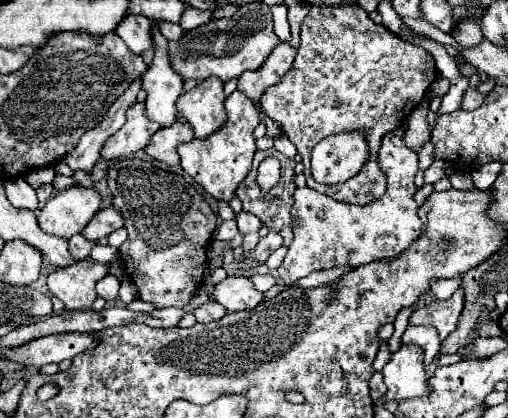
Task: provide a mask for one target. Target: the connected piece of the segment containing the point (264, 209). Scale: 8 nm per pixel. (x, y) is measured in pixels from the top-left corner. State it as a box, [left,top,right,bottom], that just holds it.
[237,148,295,232]

